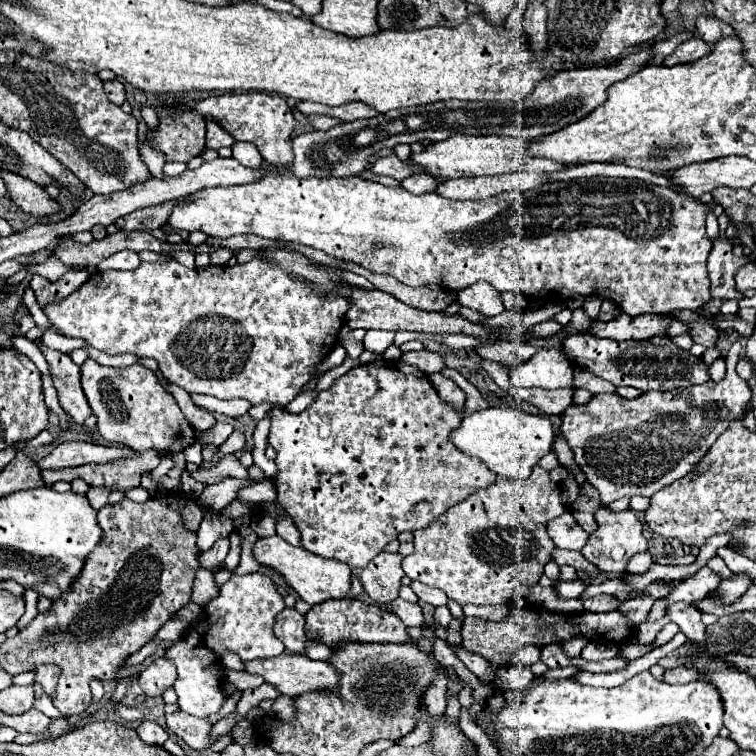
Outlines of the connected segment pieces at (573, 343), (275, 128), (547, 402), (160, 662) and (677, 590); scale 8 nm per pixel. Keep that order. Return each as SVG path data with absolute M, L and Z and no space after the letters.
M576 333L564 341L564 349L576 359L576 363L596 377L610 381L612 385L628 385L634 389L646 391L674 391L692 385L706 383L710 379L708 365L694 357L690 351L684 351L672 343L666 335L654 335L644 341L612 341L612 339L596 339L594 335Z
M226 93L218 97L208 97L194 103L194 111L204 119L216 121L222 129L226 129L236 141L250 141L258 147L260 155L268 163L288 165L294 161L292 153L292 131L296 127L296 119L286 99L274 93Z
M510 387L510 393L520 399L536 405L544 415L562 415L564 409L572 405L572 389L522 389Z
M158 657L140 673L140 687L148 697L160 697L164 689L172 687L176 681L176 667L172 659Z
M702 567L694 577L684 579L684 581L682 581L678 587L674 587L666 597L658 599L658 601L654 603L654 607L650 609L650 613L648 613L648 621L660 619L660 617L666 613L668 605L672 605L672 603L676 603L676 601L694 603L694 601L704 599L710 591L714 591L714 587L718 587L720 581L722 581L722 577L720 577L716 571L712 571L712 569L708 569L708 567Z

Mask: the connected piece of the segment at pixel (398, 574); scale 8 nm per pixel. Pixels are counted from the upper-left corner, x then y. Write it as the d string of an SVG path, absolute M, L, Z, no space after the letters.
M382 551L364 569L354 571L354 575L362 581L362 587L372 601L386 605L388 601L394 601L398 597L400 579L404 577L400 563L400 553Z

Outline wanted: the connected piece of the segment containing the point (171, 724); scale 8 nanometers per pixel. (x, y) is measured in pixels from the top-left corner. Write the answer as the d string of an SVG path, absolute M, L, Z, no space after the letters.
M176 711L172 715L166 715L166 729L174 735L178 735L184 743L188 743L192 749L208 749L212 741L208 739L210 723L200 717L186 715L184 711Z

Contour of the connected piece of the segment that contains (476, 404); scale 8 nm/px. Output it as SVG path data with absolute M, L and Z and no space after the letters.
M446 367L442 373L444 373L448 379L452 379L452 381L464 391L464 395L466 395L466 413L474 413L474 411L480 411L480 409L486 409L486 407L488 407L486 401L484 401L484 397L480 395L480 391L478 391L470 381L466 381L458 371Z

